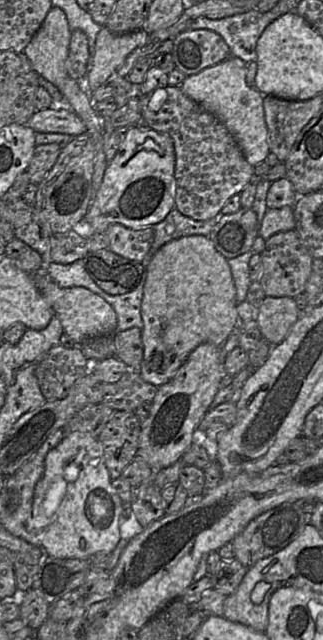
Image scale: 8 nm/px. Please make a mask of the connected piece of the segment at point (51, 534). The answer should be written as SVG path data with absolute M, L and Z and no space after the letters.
M65 434L45 459L45 470L33 497L32 529L46 555L89 559L98 552L111 553L120 540L123 504L111 485L104 454L97 437Z

